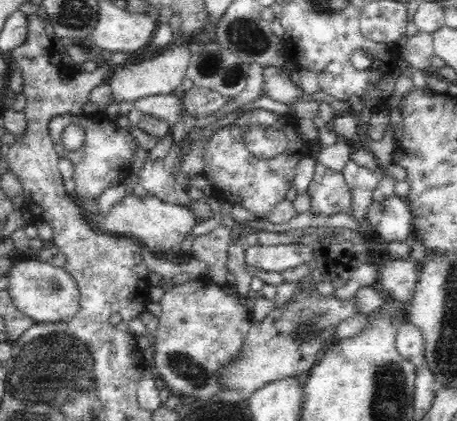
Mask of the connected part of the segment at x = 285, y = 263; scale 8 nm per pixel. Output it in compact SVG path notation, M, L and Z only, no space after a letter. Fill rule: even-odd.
M244 236L242 242L244 264L264 272L282 273L303 262L311 263L309 248L303 248L303 246L264 246L260 242L258 245L247 244Z

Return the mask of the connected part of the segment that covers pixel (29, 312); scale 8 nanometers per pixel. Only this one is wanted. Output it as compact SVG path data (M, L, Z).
M30 259L10 265L3 274L6 278L5 293L12 305L32 323L50 324L57 320L68 320L76 314L79 294L72 279L58 266Z

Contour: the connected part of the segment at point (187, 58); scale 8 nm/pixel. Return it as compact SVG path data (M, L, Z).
M178 46L166 52L160 50L147 60L114 69L114 75L108 80L110 94L112 94L108 100L108 105L125 103L136 105L144 98L179 93L182 81L187 77L186 72L190 66L191 56L192 52L188 47Z

